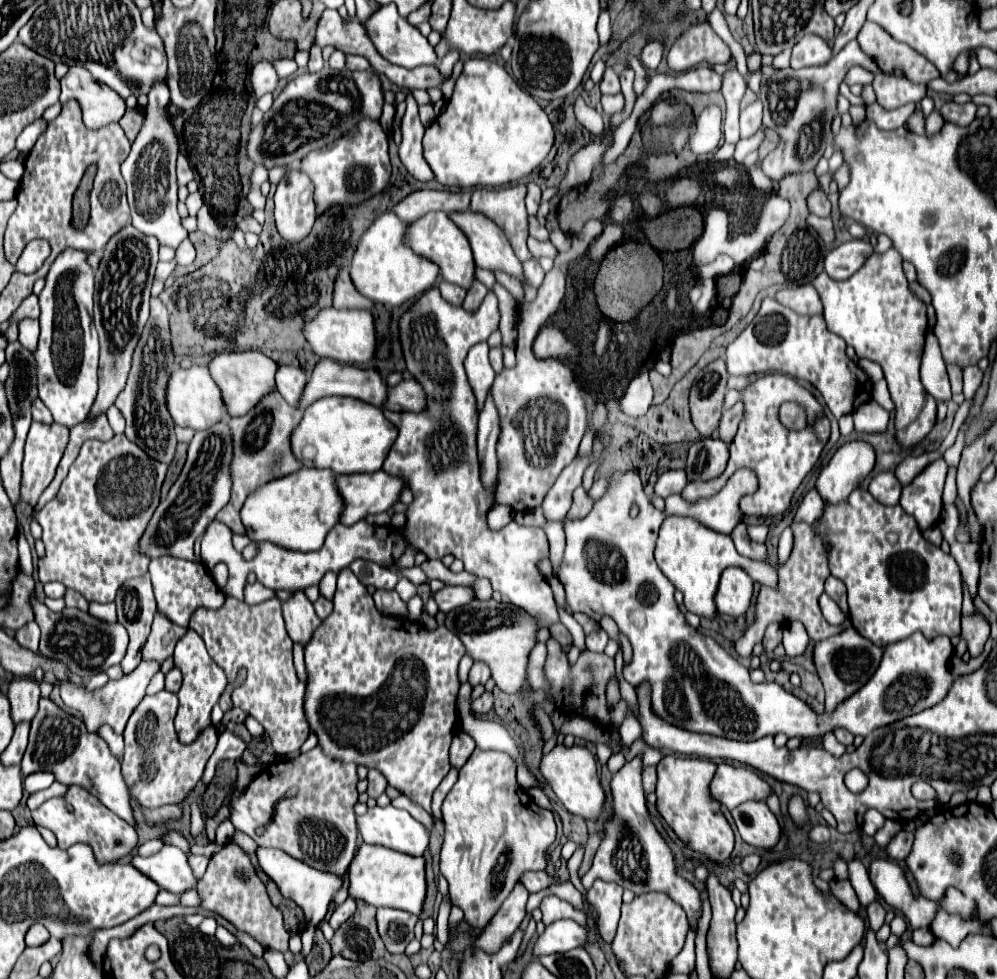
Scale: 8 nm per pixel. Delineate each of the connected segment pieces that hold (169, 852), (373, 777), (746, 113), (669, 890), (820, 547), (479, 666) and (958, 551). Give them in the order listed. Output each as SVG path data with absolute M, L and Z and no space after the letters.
M164 846L158 854L152 854L148 858L134 856L132 864L140 868L142 874L160 884L160 888L176 894L196 888L198 884L198 878L194 876L186 854L176 846Z
M378 770L368 772L368 796L370 798L378 798L386 790L386 786L388 786L388 782Z
M754 102L740 114L740 138L752 136L760 128L760 114L762 114L762 104Z
M636 756L612 776L612 782L610 782L612 812L608 820L604 822L602 844L596 852L592 868L588 870L588 874L582 876L582 884L588 890L596 878L602 878L602 880L616 882L626 890L632 890L636 896L646 894L646 892L662 892L684 908L690 928L698 932L698 922L702 918L700 892L692 882L678 876L674 852L652 822L646 794L642 788L642 770L644 770L642 756Z
M792 524L792 530L794 530L794 550L784 564L776 564L778 586L776 588L772 588L772 586L760 588L758 600L756 600L756 618L746 628L744 636L736 642L736 652L742 658L748 658L752 654L754 644L758 644L764 638L764 632L766 632L768 624L772 624L772 622L786 626L786 624L798 620L806 626L812 642L826 640L828 636L838 634L852 626L850 619L846 620L843 626L830 626L824 620L820 606L818 606L818 598L824 592L824 582L830 576L830 568L828 568L830 546L828 546L828 542L824 542L822 534L816 528L812 528L810 524Z
M474 662L472 670L470 670L470 684L476 686L476 684L486 684L490 678L490 672L488 672L488 666L484 662Z
M956 540L950 542L952 546L952 556L956 558L960 570L962 570L962 576L964 576L964 582L968 586L968 592L970 592L970 598L974 600L978 596L978 546L970 546L970 544L960 544Z

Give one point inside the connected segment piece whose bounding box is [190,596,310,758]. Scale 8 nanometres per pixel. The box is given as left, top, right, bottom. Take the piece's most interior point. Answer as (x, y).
(237, 635)

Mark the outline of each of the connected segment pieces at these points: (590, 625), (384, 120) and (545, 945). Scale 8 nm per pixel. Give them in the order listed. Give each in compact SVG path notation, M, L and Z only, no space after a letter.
M573 613L574 618L576 621L582 626L585 634L589 634L592 631L596 631L601 629L601 626L596 621L592 620L591 618L588 618L585 614L582 613Z
M385 103L382 109L379 122L385 132L388 132L392 128L393 120L395 117L395 108L393 105Z
M556 920L554 924L546 926L544 934L538 936L534 944L534 958L542 954L554 952L568 952L588 944L588 930L574 920Z

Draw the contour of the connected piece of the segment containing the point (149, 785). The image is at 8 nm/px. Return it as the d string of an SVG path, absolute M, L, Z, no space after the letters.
M162 690L154 696L144 696L144 700L132 712L126 730L124 730L124 758L122 758L122 774L130 788L134 800L148 808L158 808L166 804L180 804L202 778L204 766L212 756L218 732L214 726L204 728L196 742L180 744L174 730L174 716L178 708L176 694Z

